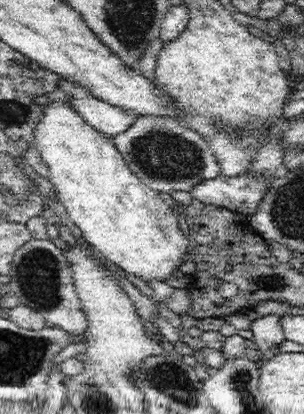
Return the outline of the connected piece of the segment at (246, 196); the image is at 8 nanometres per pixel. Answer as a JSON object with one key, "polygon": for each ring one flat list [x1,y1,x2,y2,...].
{"polygon":[[219,174,213,179,206,179,191,189,194,199,202,202,237,211,242,214,254,214,263,201,270,181,265,176,241,174,225,177]]}

